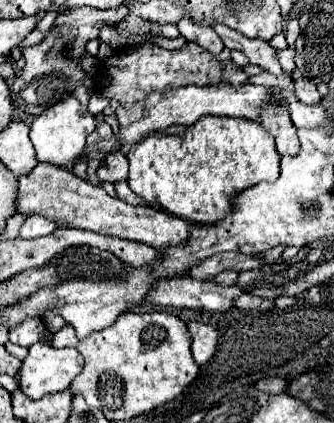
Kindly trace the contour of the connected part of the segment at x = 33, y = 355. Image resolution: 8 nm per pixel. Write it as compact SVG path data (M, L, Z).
M37 342L29 348L27 358L21 364L21 380L19 380L19 388L31 398L31 400L39 400L45 394L53 394L53 392L61 392L67 390L71 380L83 370L83 356L79 354L79 350L75 348L53 348L47 342Z

